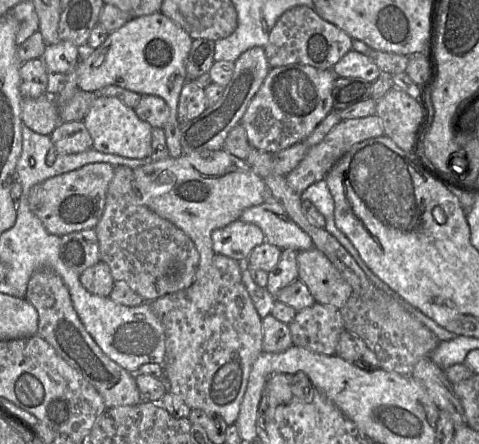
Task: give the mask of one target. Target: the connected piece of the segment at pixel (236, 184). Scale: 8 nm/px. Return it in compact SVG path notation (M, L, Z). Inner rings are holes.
M225 149L182 154L178 158L167 157L161 161L151 161L133 169L133 175L134 189L142 202L160 217L180 228L194 242L200 255L195 280L205 276L215 256L212 233L239 219L245 209L273 200L269 188L251 166Z

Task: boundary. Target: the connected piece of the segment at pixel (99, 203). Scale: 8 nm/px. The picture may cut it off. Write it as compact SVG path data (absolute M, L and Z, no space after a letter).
M90 163L37 183L29 191L29 207L45 229L54 235L61 237L71 232L95 229L105 208L114 168L109 163Z

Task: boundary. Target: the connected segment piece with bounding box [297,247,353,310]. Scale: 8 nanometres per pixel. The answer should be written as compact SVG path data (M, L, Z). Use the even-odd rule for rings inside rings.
M314 247L298 252L297 264L298 279L307 285L317 303L333 306L339 310L346 304L353 293L353 289L323 252Z

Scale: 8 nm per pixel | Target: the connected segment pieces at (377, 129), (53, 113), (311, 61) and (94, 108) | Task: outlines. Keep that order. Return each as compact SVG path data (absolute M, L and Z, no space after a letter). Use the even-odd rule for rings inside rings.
M376 114L341 120L321 142L309 148L298 166L285 176L287 184L300 196L310 185L324 180L332 167L353 145L366 139L382 136L383 134L384 130L381 120Z
M48 93L35 98L22 98L22 123L32 131L50 135L62 123L54 98Z
M296 6L285 11L269 31L264 51L270 68L303 64L326 70L332 69L352 49L352 40L346 32L322 19L313 8Z
M97 95L82 122L91 136L95 150L131 159L149 157L152 127L139 119L134 109L124 105L119 99Z

